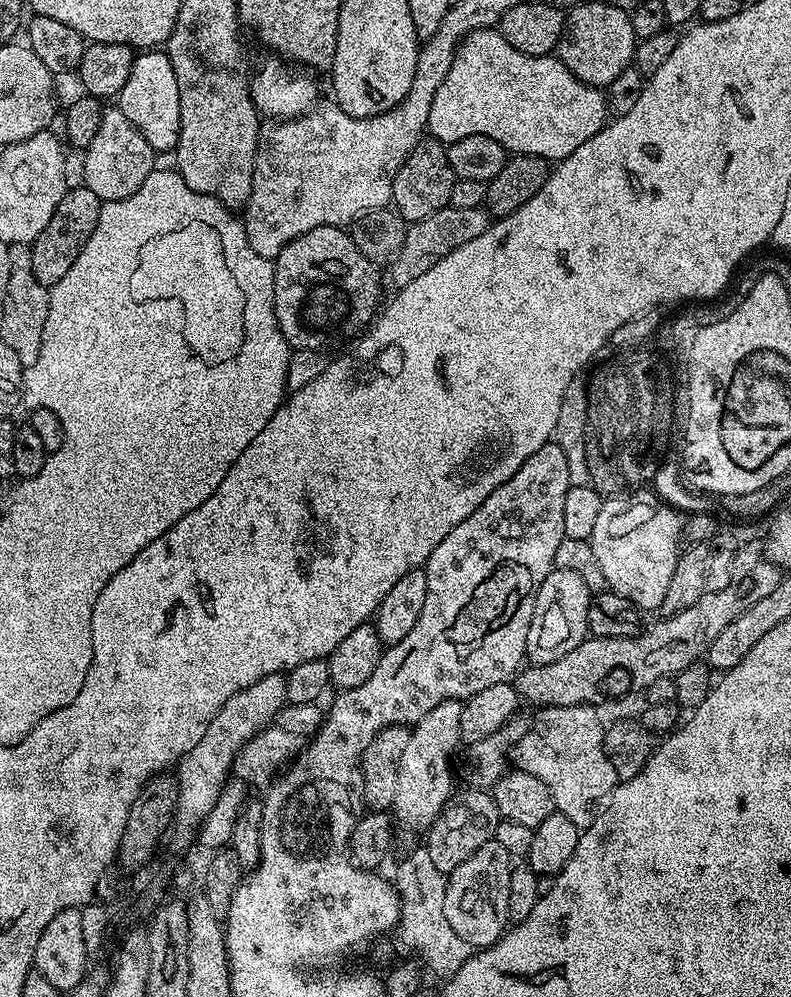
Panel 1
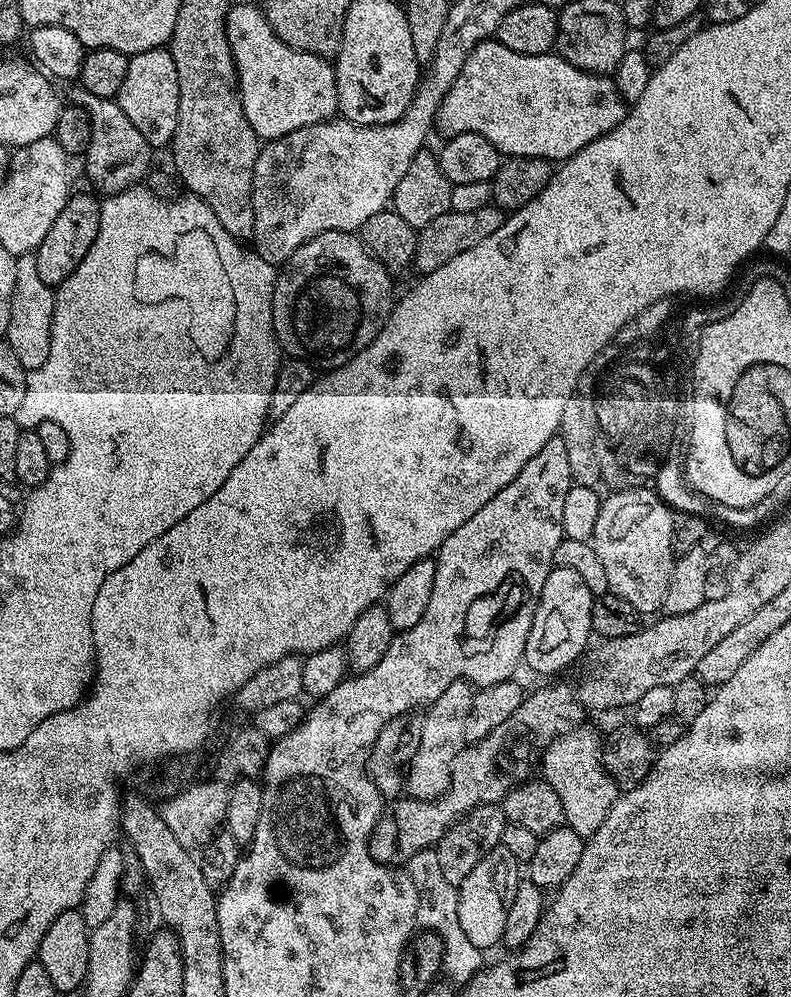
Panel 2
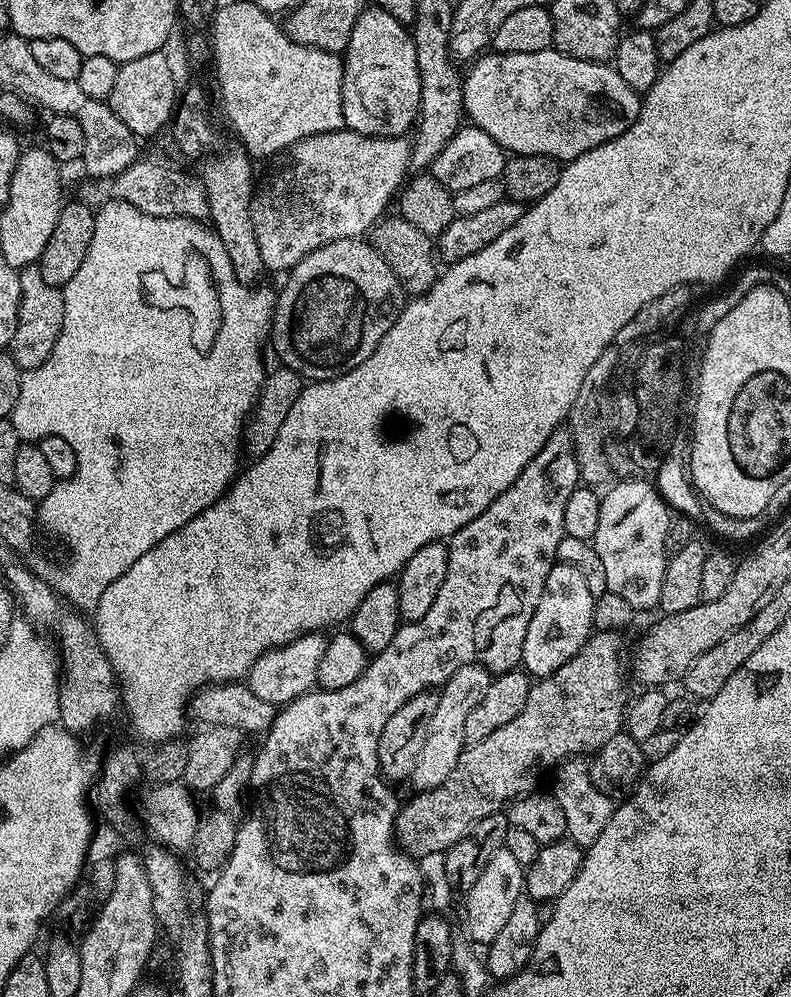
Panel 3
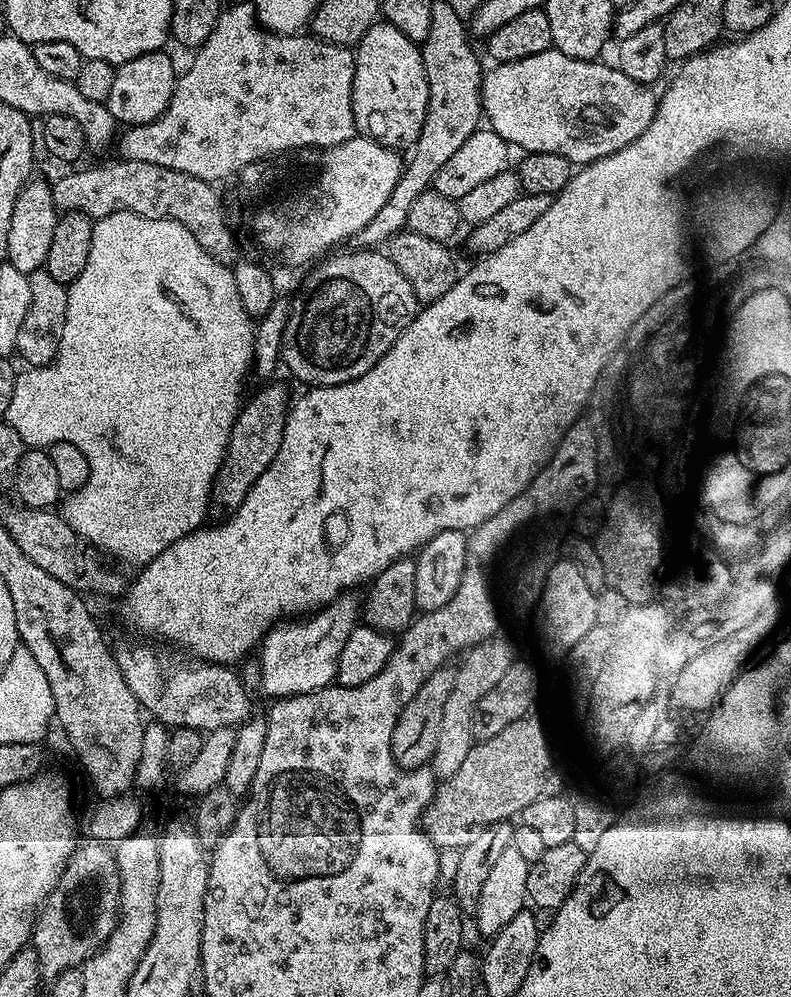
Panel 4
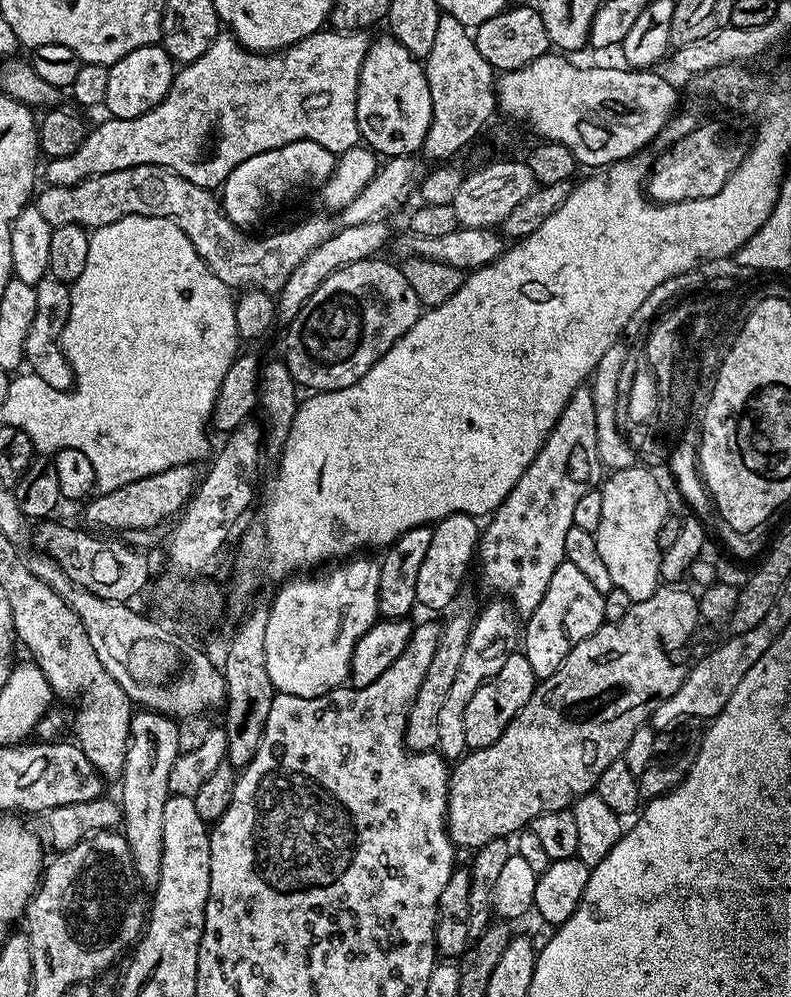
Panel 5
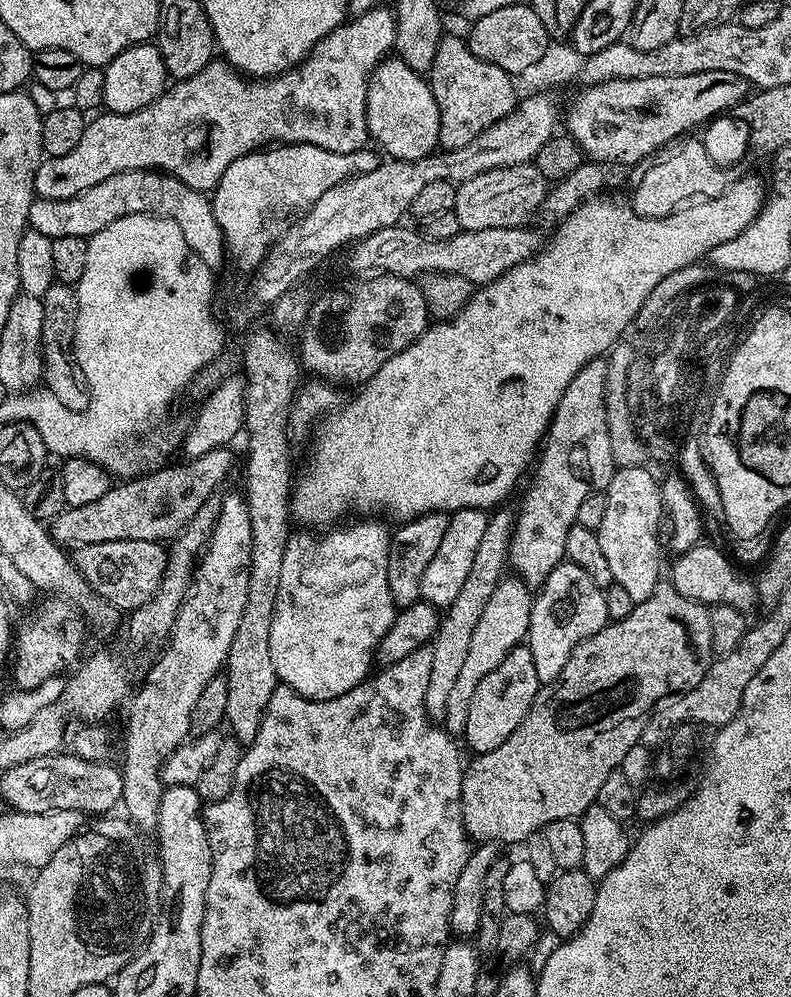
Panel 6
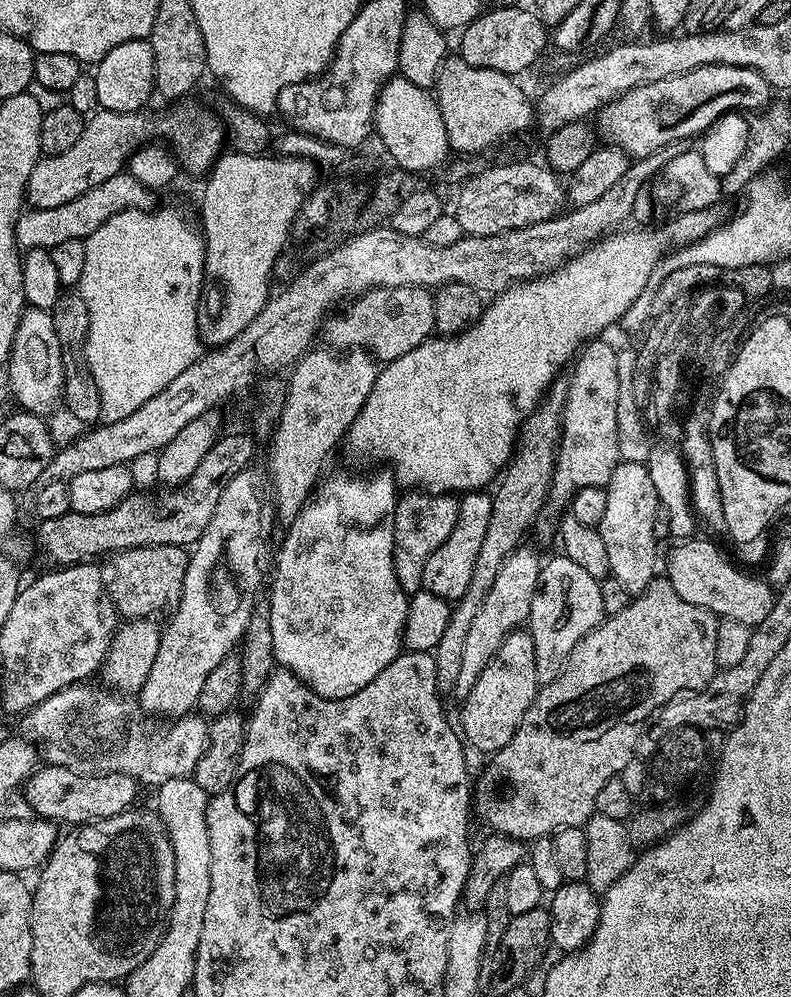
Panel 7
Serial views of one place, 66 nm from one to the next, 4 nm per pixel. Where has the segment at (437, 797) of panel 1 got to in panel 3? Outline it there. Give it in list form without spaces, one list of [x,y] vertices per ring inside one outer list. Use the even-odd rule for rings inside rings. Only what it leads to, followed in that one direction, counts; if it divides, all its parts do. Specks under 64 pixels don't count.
[[[467,664],[458,670],[439,689],[438,707],[434,718],[430,722],[430,730],[426,734],[426,746],[422,746],[422,754],[418,754],[418,766],[414,766],[410,777],[413,789],[427,790],[438,787],[446,778],[450,778],[450,770],[458,762],[458,758],[464,753],[464,727],[466,726],[466,714],[478,706],[482,694],[490,686],[494,678],[493,673],[482,664]]]

